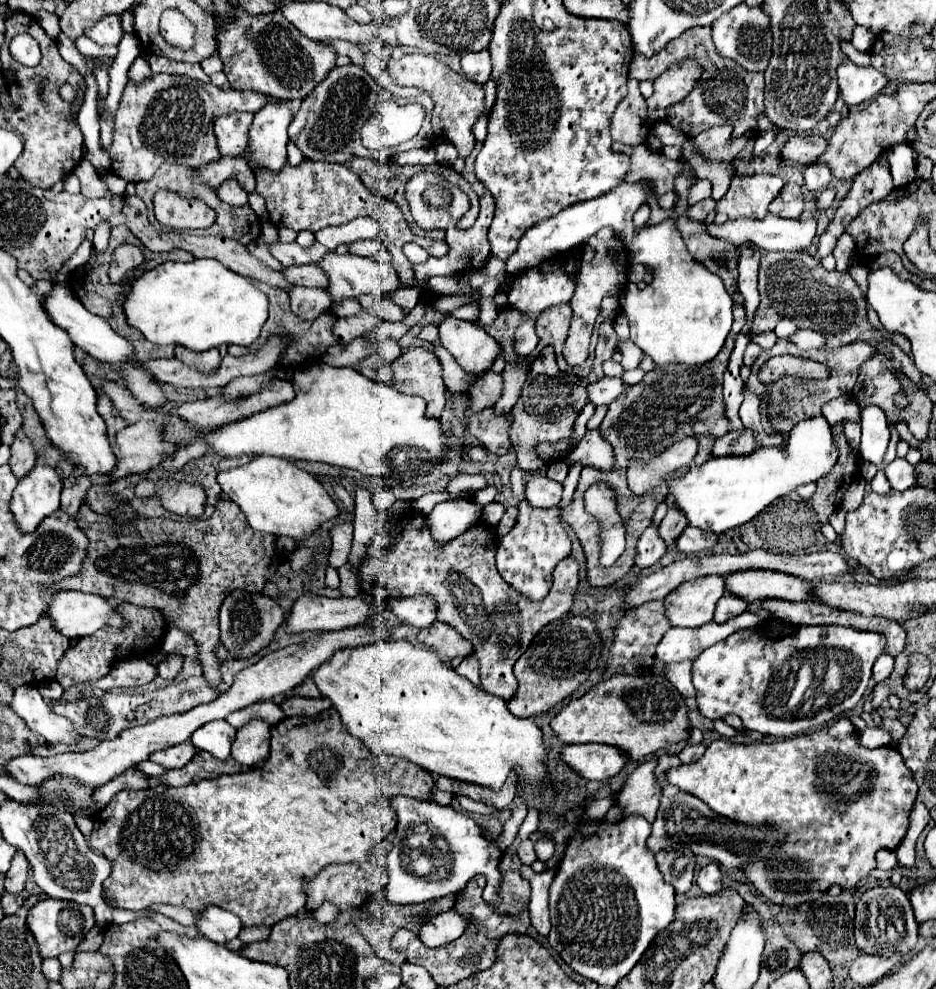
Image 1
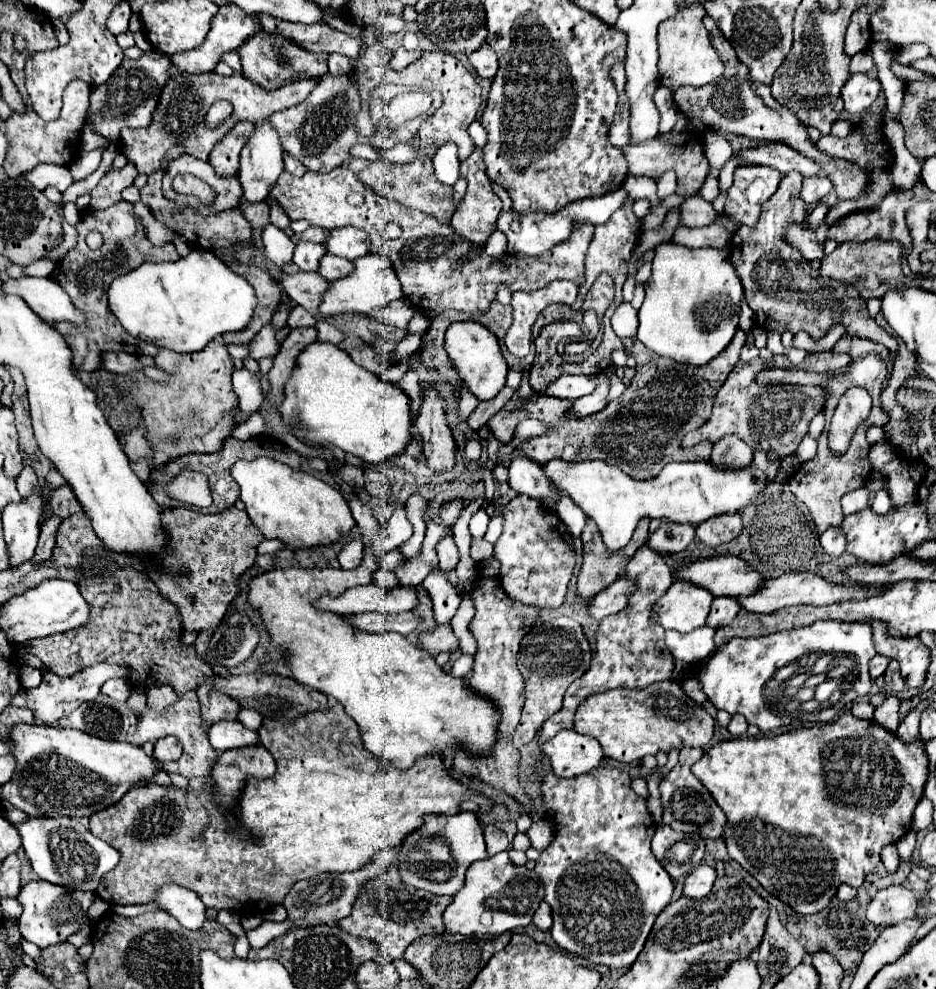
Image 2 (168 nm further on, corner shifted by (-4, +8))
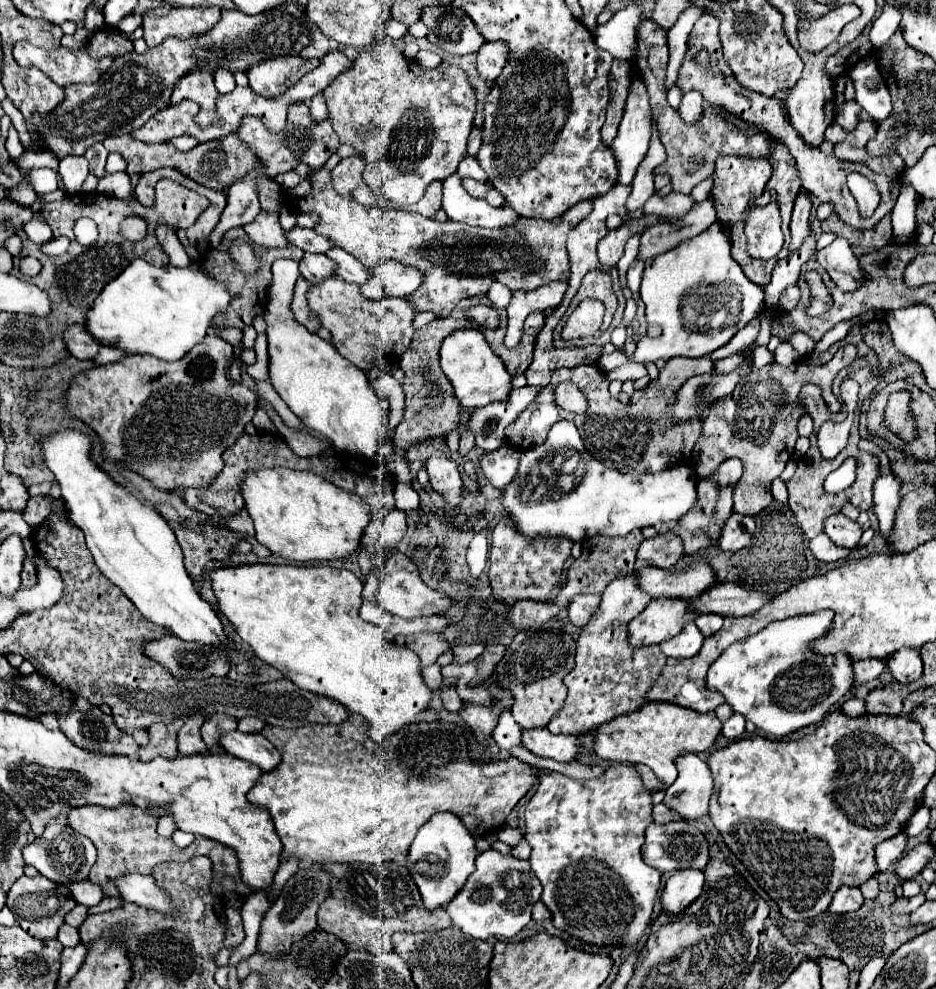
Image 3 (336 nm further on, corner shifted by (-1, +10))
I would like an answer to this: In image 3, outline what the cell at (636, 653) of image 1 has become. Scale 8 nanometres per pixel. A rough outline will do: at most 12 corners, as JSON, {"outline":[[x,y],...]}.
{"outline":[[612,581],[576,639],[552,733],[580,735],[642,707],[666,663],[630,649],[650,603]]}

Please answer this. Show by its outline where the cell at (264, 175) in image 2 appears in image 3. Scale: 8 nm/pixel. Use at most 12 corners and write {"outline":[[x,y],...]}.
{"outline":[[262,163],[246,181],[226,191],[226,209],[210,235],[212,247],[232,227],[252,223],[260,213],[256,185]]}

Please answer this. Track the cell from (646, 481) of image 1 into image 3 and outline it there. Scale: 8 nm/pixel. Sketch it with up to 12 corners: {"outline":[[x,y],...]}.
{"outline":[[844,345],[820,367],[752,367],[702,423],[698,479],[744,463],[734,511],[760,515],[798,439],[798,391],[822,388],[856,359]]}

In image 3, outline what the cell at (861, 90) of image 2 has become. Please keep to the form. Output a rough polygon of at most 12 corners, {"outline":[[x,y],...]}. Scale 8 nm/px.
{"outline":[[856,101],[836,107],[836,121],[846,133],[858,125]]}

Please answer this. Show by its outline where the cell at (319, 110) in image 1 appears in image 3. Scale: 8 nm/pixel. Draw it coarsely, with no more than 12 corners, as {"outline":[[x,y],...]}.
{"outline":[[306,105],[288,107],[286,131],[266,133],[244,117],[236,135],[270,179],[300,157],[320,169],[340,147],[328,119],[314,123]]}

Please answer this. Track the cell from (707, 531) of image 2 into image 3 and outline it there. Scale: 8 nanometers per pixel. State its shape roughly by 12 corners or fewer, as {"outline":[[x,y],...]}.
{"outline":[[732,513],[718,547],[736,553],[750,545],[756,521]]}

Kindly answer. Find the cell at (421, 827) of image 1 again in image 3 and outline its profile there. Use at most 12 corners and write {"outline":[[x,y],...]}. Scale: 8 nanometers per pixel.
{"outline":[[436,813],[418,829],[408,869],[426,909],[448,905],[474,873],[474,837]]}

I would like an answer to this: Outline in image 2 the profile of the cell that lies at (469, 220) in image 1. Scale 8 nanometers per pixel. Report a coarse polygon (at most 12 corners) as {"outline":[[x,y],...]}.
{"outline":[[357,157],[349,169],[375,193],[449,223],[453,187],[431,159]]}

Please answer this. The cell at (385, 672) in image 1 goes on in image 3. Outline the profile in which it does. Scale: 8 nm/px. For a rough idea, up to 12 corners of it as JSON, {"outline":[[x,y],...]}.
{"outline":[[348,569],[208,571],[258,659],[378,743],[432,691]]}

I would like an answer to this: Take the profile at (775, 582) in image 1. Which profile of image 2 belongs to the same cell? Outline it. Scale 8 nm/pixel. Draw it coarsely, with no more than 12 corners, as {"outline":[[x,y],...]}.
{"outline":[[741,557],[695,561],[679,579],[715,597],[753,595],[765,577]]}

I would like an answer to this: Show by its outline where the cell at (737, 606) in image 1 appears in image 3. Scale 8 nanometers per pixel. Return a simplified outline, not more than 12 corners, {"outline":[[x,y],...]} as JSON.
{"outline":[[714,613],[698,615],[696,627],[710,637],[722,627],[722,617]]}

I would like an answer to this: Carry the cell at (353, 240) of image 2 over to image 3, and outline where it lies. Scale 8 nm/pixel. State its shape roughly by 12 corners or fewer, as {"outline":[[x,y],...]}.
{"outline":[[298,225],[284,231],[290,245],[308,253],[334,247],[314,229]]}

